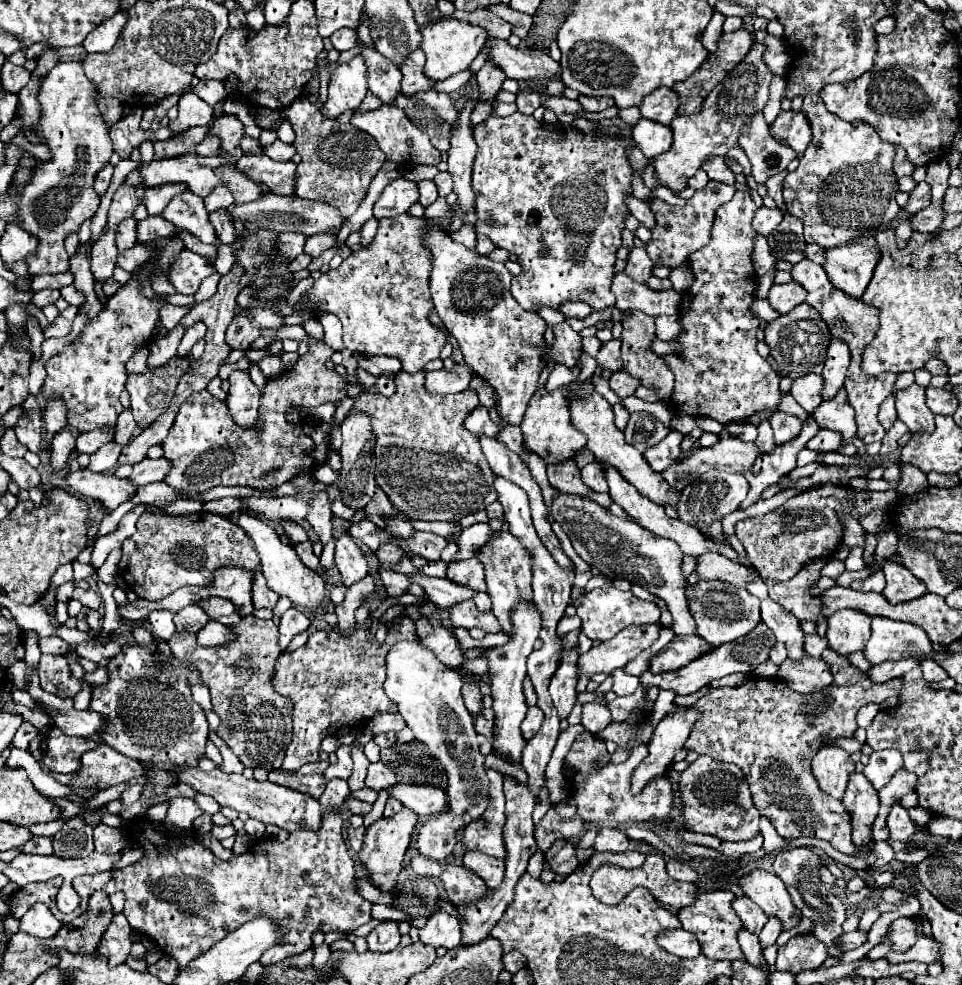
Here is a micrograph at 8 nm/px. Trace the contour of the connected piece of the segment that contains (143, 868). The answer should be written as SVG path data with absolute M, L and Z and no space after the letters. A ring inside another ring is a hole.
M169 799L169 811L163 823L149 823L145 819L135 819L129 823L131 839L145 851L141 861L127 865L125 869L111 869L93 877L81 875L73 879L73 887L81 897L81 903L73 913L65 915L57 909L55 895L59 891L59 881L47 881L31 883L15 891L7 899L11 915L19 919L33 903L41 901L61 923L71 923L87 909L87 899L93 891L123 891L123 915L131 927L149 935L169 957L179 963L179 967L187 967L187 963L203 955L227 933L235 931L255 915L271 915L273 919L279 919L283 927L287 927L287 939L263 953L259 960L262 965L303 953L311 947L311 935L315 931L347 933L371 921L373 903L357 893L355 863L343 841L341 811L325 813L321 829L317 831L299 829L285 841L277 841L269 835L261 837L245 853L233 855L229 861L221 861L209 849L193 841L191 821L199 815L203 815L203 809L195 803L195 799ZM171 823L183 827L183 831L187 829L181 833L181 837L185 837L185 847L177 853L169 853L167 849Z

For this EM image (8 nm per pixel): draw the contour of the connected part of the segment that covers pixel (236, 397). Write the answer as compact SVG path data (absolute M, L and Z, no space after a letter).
M241 369L229 375L229 383L231 383L231 391L227 397L229 411L235 423L239 423L241 427L251 427L255 423L259 409L259 389L251 381L249 373Z

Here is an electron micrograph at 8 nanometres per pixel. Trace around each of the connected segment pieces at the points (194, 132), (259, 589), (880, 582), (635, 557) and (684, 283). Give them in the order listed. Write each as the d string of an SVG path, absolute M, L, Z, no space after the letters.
M224 102L217 103L214 107L214 116L206 126L193 127L189 131L183 131L177 137L165 139L165 141L157 141L155 143L155 159L167 159L167 157L177 157L183 153L193 153L195 147L205 139L207 131L213 123L223 115Z
M257 569L253 573L253 607L255 609L261 609L261 607L273 609L275 603L277 603L277 599L279 599L279 595L275 595L275 591L271 591L267 587L267 581L263 579L261 569Z
M883 571L873 573L865 581L853 581L851 583L851 589L855 589L855 591L877 591L877 593L881 593L885 587L887 587L887 583L885 583L885 577L883 577Z
M557 491L557 497L551 505L551 517L561 525L561 529L569 535L573 549L581 559L585 559L591 567L597 567L605 575L621 575L635 585L641 585L649 593L661 597L673 615L673 631L677 635L697 635L695 617L689 609L685 587L687 577L681 569L683 553L679 545L671 539L659 539L651 535L651 531L639 527L633 521L623 521L609 513L609 509L601 507L599 503L581 497Z
M675 267L675 269L671 271L669 279L671 279L675 291L685 293L687 287L691 287L691 279L693 279L693 275L691 275L691 269L689 269L689 267Z

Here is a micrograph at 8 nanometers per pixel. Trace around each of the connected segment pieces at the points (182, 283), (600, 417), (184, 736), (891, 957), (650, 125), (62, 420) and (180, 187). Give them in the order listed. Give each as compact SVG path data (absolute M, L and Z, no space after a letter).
M185 249L185 251L181 251L179 259L171 265L169 281L171 281L171 285L175 285L175 289L179 293L189 295L189 293L195 293L199 289L201 281L213 273L215 273L215 267L209 261L209 257L203 257L199 253Z
M593 393L589 399L571 397L571 419L573 419L575 427L579 427L579 429L587 435L587 449L593 451L593 455L595 455L601 463L609 463L611 467L615 467L615 469L623 475L623 479L629 481L643 497L651 499L653 503L659 503L661 507L669 505L669 507L677 509L681 491L677 491L675 487L671 487L671 485L663 479L661 473L653 471L641 451L637 451L637 449L631 447L629 443L625 443L623 431L619 431L619 429L615 427L615 423L613 423L611 405L609 405L599 393Z
M125 645L123 651L111 659L107 665L109 669L109 683L97 685L93 689L93 701L91 709L107 715L111 719L111 727L107 731L99 731L103 741L111 745L115 751L119 751L125 757L137 759L139 763L145 763L145 787L141 791L141 799L149 801L155 797L161 797L167 793L167 789L179 785L179 777L173 771L175 767L197 767L199 759L205 755L205 743L207 743L207 717L203 709L193 701L189 685L175 673L169 671L169 667L161 665L147 647L139 645Z
M921 915L913 917L915 925L917 925L917 941L911 949L907 949L905 953L899 951L889 951L887 953L887 961L889 963L903 963L903 961L921 961L921 963L935 963L941 959L941 943L937 939L933 939L933 935L925 935L923 931L923 919Z
M639 119L639 123L631 129L631 133L633 133L635 143L645 153L647 159L653 159L655 155L661 155L673 143L671 127L661 125L661 123L653 123L651 119Z
M61 397L49 399L45 405L45 439L47 439L47 449L51 449L51 439L55 433L59 433L63 427L67 427L67 407Z
M167 183L163 187L147 187L143 203L147 205L149 215L159 215L163 211L163 207L167 207L167 203L175 195L185 193L185 191L189 191L189 189L183 183Z

